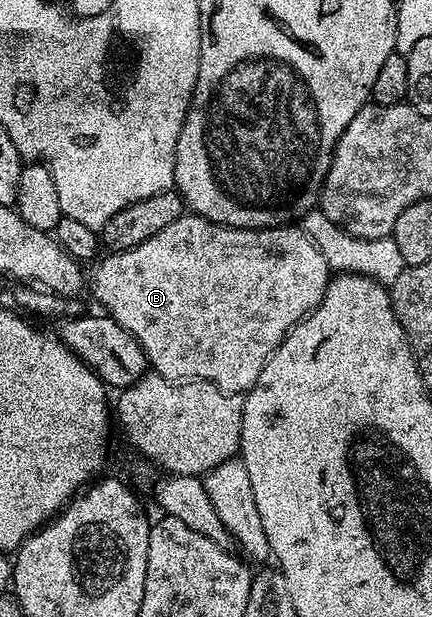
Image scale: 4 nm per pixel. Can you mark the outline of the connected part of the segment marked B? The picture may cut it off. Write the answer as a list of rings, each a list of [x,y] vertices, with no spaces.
[[[184,212],[179,218],[172,220],[172,224],[168,224],[168,228],[156,232],[156,236],[148,236],[148,240],[144,240],[144,244],[136,244],[127,250],[116,250],[105,256],[99,257],[89,267],[88,290],[94,293],[95,300],[103,306],[101,309],[136,338],[140,348],[146,354],[149,369],[174,383],[185,382],[187,379],[210,381],[216,388],[220,388],[226,393],[241,395],[245,395],[258,383],[260,372],[264,372],[272,352],[286,339],[287,334],[297,322],[301,322],[306,315],[312,313],[322,303],[322,298],[326,295],[326,288],[332,277],[330,265],[324,260],[320,248],[316,248],[313,240],[302,231],[301,225],[287,224],[263,230],[245,230],[244,228],[221,226],[212,220],[201,218],[193,212]]]

